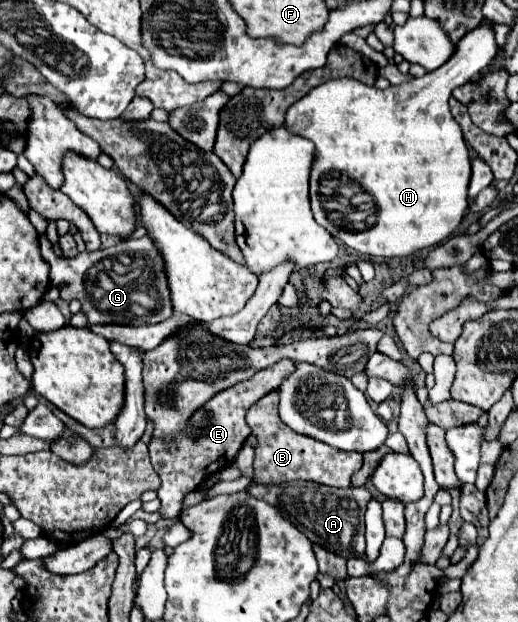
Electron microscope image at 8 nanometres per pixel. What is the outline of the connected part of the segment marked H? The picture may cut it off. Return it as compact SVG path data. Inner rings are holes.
M482 19L482 23L470 31L468 35L464 35L460 41L458 41L458 47L456 47L456 53L450 57L448 63L444 63L440 69L436 71L430 71L426 73L424 77L420 79L410 79L402 85L396 85L396 87L388 87L384 91L376 89L376 87L368 87L360 81L354 81L350 77L344 77L344 79L332 79L332 81L326 81L324 85L318 85L316 89L312 89L312 93L308 93L306 97L302 97L300 101L296 101L296 105L292 105L286 113L286 127L306 139L310 139L314 145L316 145L316 155L314 155L314 165L312 165L312 175L310 175L310 203L312 203L312 213L314 213L314 219L326 229L330 231L332 237L340 239L342 243L346 243L348 247L352 247L354 251L358 253L364 253L364 255L372 255L372 257L406 257L406 255L412 255L420 249L426 249L426 247L432 247L432 245L438 245L442 239L446 239L462 221L466 209L468 209L468 181L470 181L470 151L468 151L468 145L462 137L462 131L460 131L460 125L456 125L450 109L448 109L448 99L452 95L452 91L464 83L470 81L472 75L476 75L480 69L484 69L484 65L488 65L492 61L492 57L496 55L496 41L494 41L494 31L492 31L492 21L488 19ZM364 193L364 199L358 199L354 201L356 195Z

